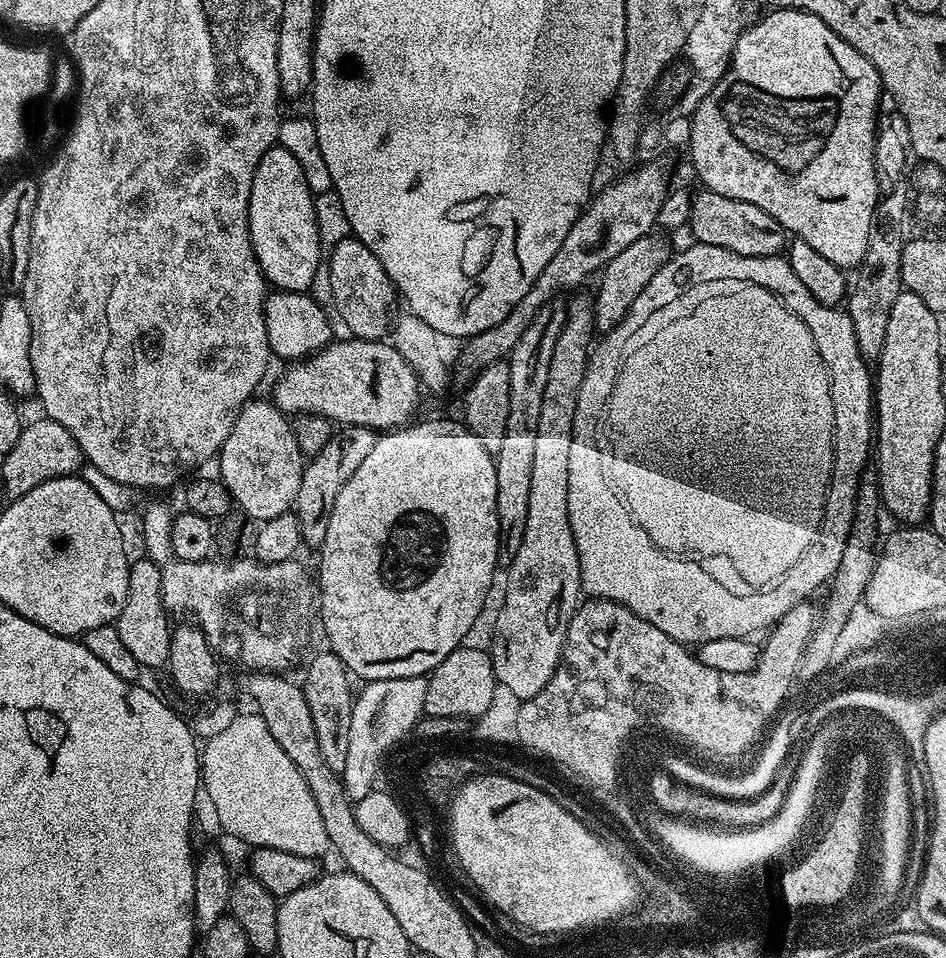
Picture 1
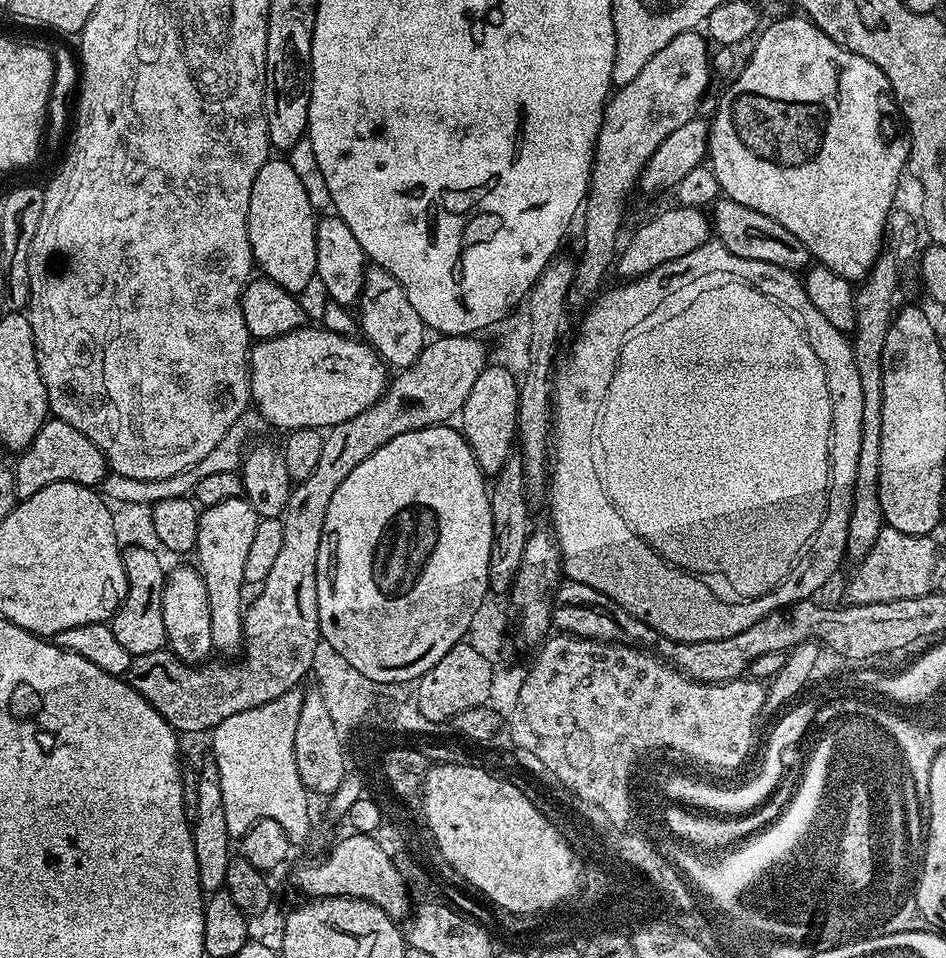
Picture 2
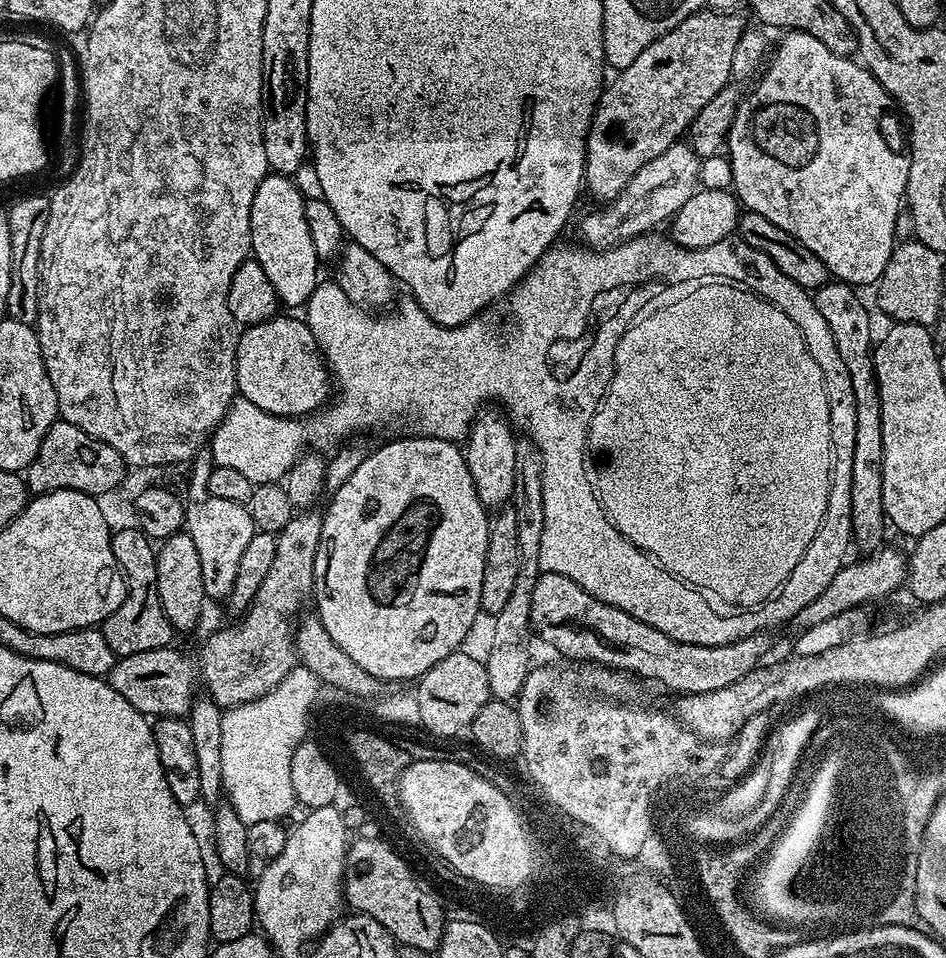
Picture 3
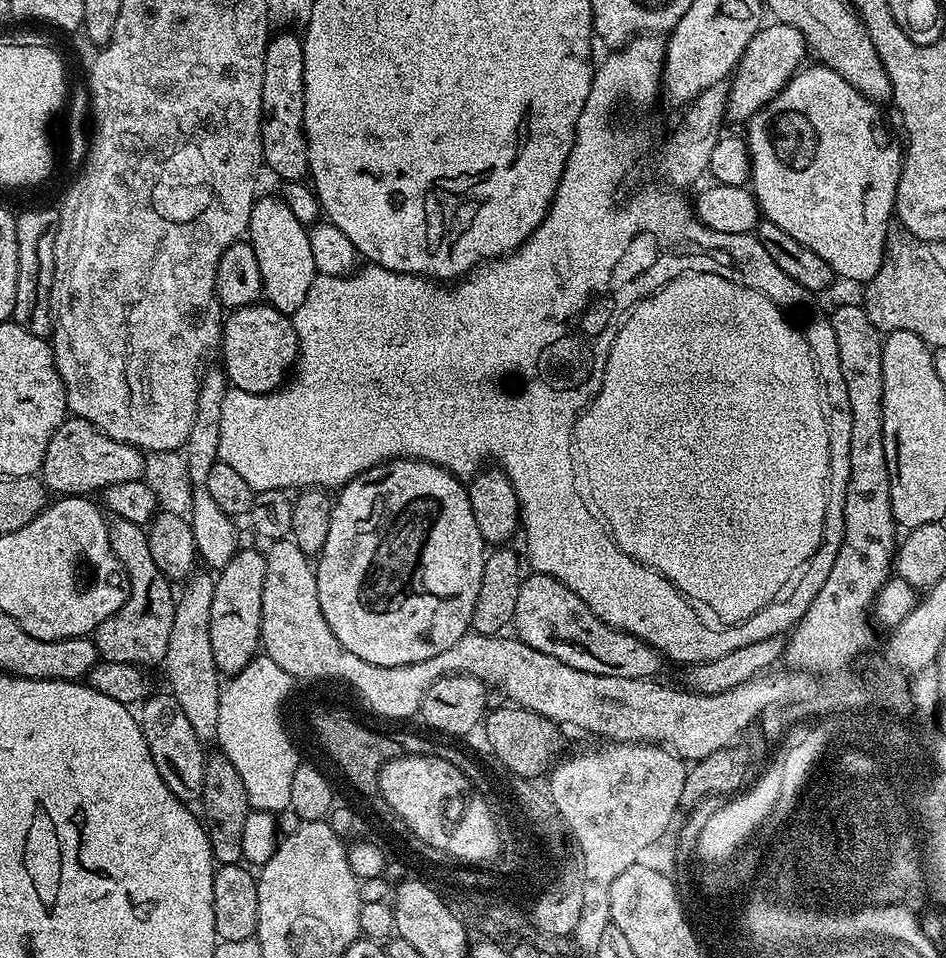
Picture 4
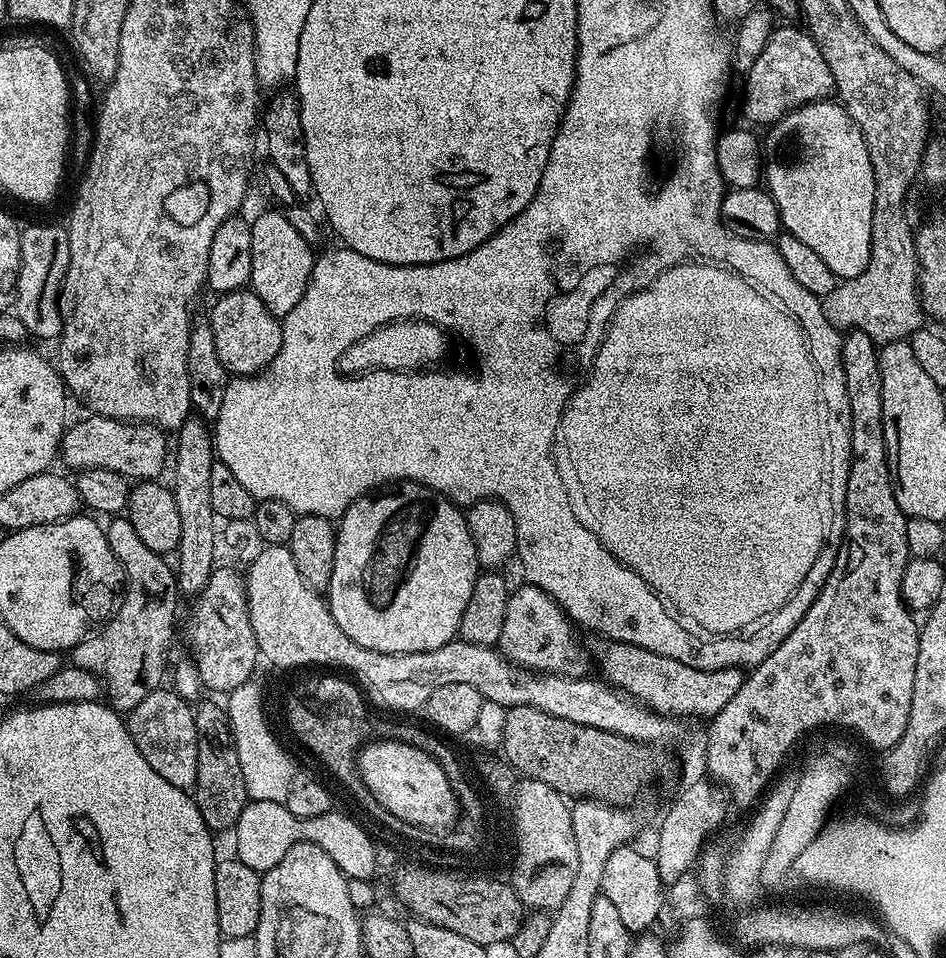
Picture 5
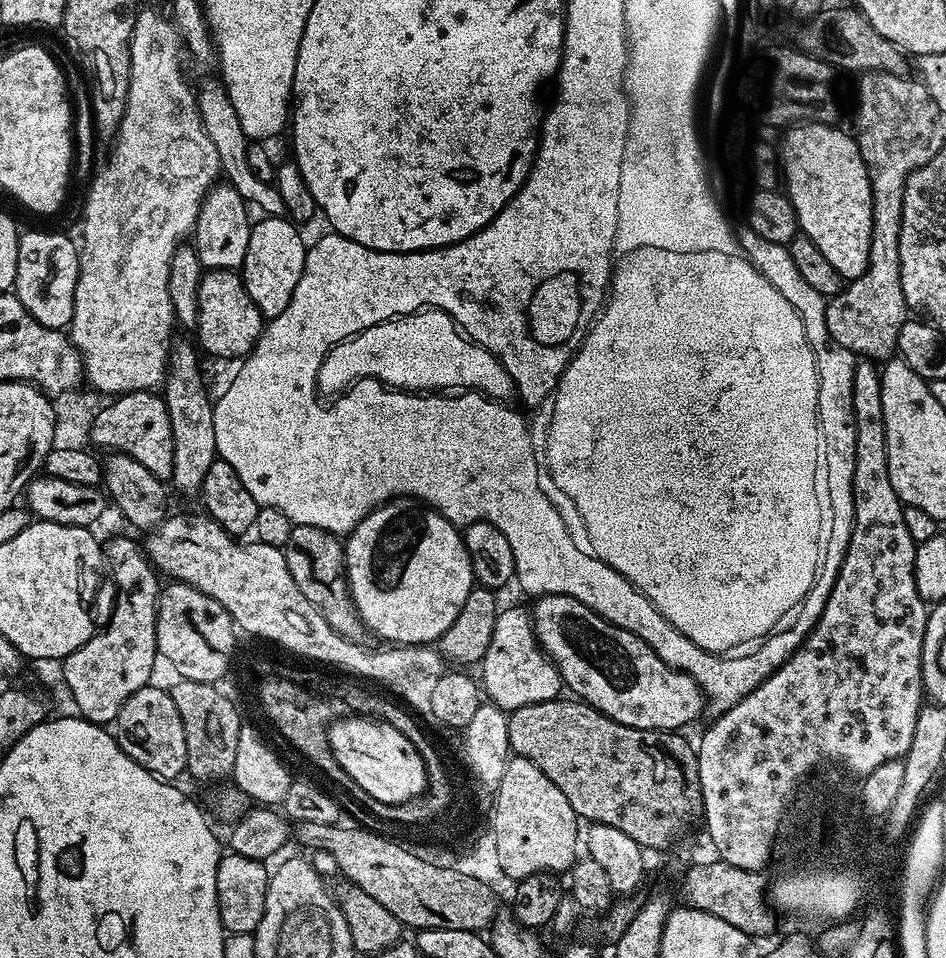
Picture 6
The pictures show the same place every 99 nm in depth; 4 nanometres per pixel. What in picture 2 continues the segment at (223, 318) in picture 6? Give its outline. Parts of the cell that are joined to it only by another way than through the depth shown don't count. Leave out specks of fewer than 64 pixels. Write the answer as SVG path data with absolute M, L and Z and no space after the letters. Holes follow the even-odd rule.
M305 326L278 338L255 341L250 348L248 374L254 408L276 428L327 430L338 426L338 422L346 422L346 418L354 418L354 414L362 414L362 410L374 406L374 402L378 402L388 389L390 372L371 344L360 338L351 340L352 338L348 334L329 332L323 326Z

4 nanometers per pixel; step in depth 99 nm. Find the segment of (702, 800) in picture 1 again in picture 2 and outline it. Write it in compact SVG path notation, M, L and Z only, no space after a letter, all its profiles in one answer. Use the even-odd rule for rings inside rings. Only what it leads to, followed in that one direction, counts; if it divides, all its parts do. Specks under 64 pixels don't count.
M792 761L785 769L785 776L780 780L779 786L769 798L753 812L744 813L741 816L718 816L715 813L698 812L696 809L687 808L687 810L670 810L668 812L668 827L666 828L669 835L674 835L682 840L681 843L695 848L697 851L708 854L716 854L724 852L739 842L746 840L749 836L753 836L767 826L774 823L779 818L782 811L786 809L789 801L802 779L804 771L803 763Z

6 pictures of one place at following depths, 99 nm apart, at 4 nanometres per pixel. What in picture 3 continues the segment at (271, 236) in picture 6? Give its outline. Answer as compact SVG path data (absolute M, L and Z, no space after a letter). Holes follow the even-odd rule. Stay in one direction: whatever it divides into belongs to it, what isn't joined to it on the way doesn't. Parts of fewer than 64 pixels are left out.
M265 176L254 193L254 206L250 206L251 255L262 266L266 278L270 278L270 286L274 286L281 305L288 310L303 309L318 283L316 251L306 227L306 196L300 193L296 182L290 176Z

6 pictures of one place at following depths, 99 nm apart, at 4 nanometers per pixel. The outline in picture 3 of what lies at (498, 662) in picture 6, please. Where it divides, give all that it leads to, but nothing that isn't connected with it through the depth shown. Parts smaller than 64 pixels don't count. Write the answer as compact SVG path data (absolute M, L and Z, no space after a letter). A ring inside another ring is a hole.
M541 572L534 586L532 626L539 639L541 636L569 661L598 664L644 680L657 680L680 696L710 694L710 690L734 686L734 682L761 667L763 660L760 659L771 650L773 636L771 631L750 634L750 638L730 642L730 646L690 646L690 642L674 642L674 638L666 638L662 630L638 622L638 618L626 614L626 610L618 610L586 594L578 582L549 572Z

